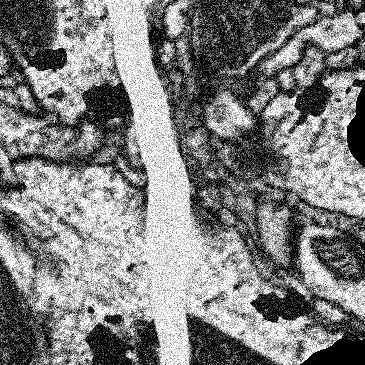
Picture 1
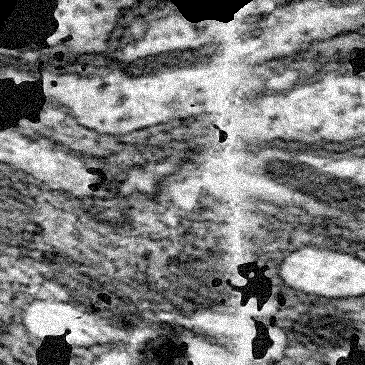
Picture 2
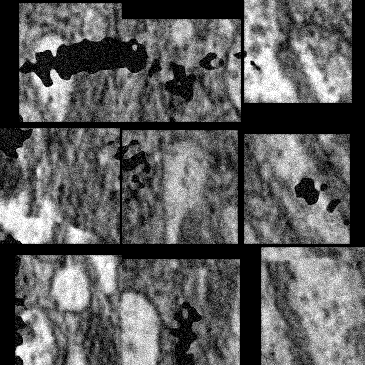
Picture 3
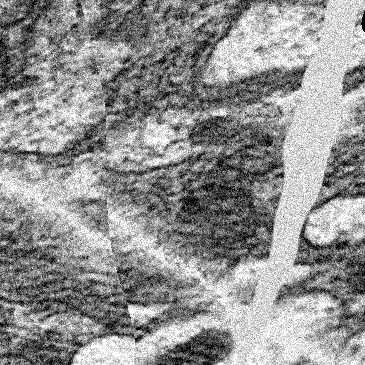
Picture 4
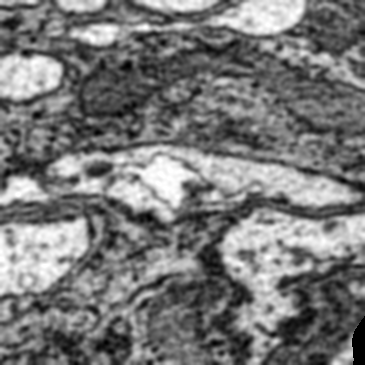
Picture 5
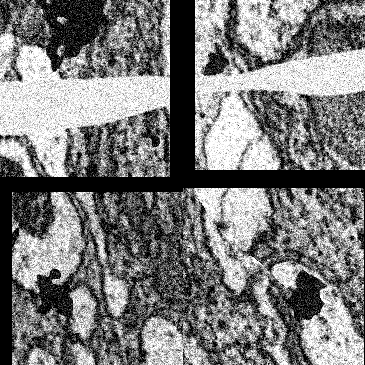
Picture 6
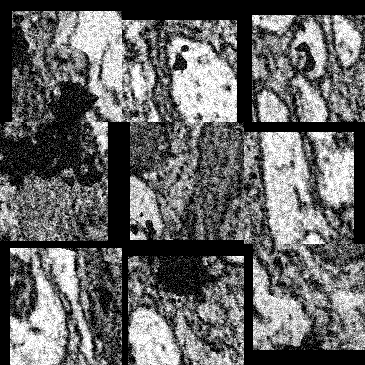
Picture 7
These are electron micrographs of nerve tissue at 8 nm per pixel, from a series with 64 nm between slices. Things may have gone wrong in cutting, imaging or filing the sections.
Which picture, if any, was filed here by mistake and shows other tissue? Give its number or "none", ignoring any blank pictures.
1

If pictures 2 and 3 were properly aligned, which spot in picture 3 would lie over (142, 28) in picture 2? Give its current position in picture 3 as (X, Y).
(326, 53)

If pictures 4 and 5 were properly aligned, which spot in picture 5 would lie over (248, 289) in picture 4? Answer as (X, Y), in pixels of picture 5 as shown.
(107, 16)

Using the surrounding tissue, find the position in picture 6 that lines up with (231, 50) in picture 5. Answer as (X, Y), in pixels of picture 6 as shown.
(86, 155)

